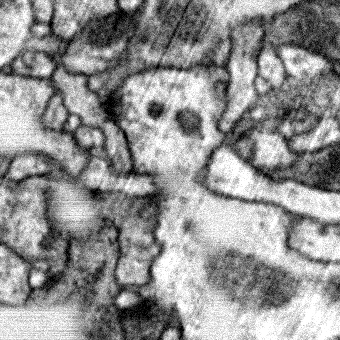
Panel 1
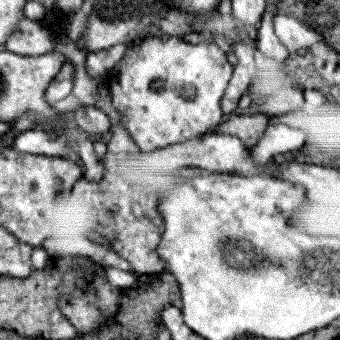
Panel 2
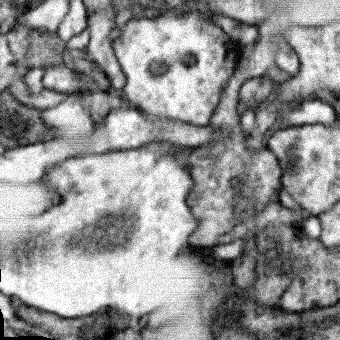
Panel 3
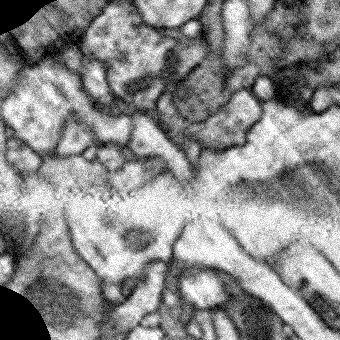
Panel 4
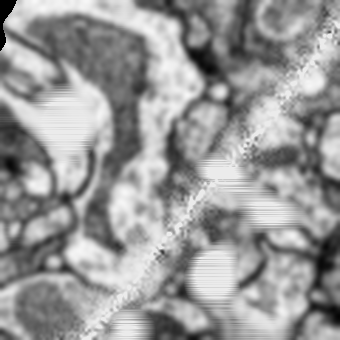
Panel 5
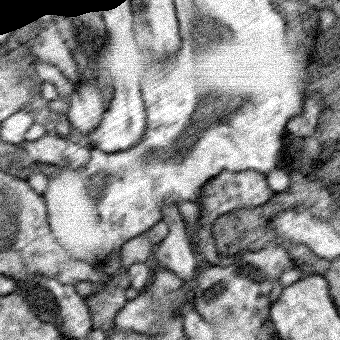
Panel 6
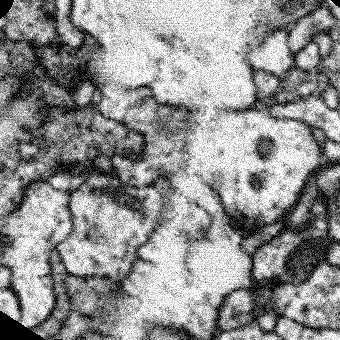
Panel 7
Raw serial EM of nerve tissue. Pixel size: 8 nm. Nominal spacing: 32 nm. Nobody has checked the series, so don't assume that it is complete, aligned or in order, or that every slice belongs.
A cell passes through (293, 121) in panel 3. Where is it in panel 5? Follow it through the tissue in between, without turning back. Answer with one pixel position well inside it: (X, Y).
(296, 238)

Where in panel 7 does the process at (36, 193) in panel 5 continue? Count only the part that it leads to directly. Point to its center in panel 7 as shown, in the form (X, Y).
(274, 56)

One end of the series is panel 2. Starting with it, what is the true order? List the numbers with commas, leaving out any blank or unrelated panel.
2, 3, 7, 1, 4, 6, 5

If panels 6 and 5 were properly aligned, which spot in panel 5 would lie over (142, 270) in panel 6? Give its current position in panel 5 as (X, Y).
(199, 232)

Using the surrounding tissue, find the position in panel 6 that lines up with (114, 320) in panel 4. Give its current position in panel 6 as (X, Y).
(14, 163)

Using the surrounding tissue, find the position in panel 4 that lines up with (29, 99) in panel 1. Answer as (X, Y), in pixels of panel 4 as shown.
(45, 130)

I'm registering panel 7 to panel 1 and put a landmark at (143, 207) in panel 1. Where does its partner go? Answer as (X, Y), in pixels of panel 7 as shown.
(176, 125)

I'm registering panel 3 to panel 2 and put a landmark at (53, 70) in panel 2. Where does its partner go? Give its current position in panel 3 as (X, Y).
(291, 40)

